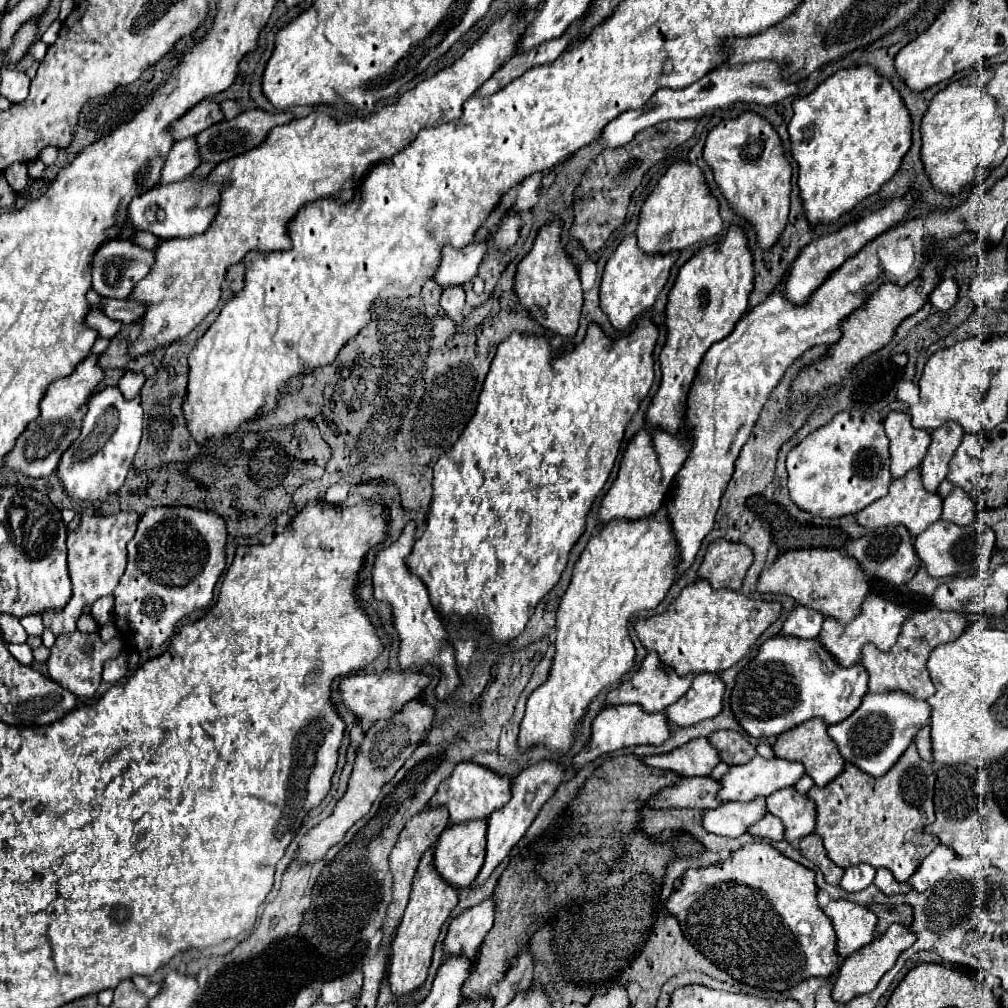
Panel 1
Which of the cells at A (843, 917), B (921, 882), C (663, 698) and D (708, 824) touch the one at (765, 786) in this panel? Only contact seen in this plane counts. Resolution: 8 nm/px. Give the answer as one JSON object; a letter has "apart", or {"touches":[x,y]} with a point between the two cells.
{"A":"apart","B":"apart","C":"apart","D":{"touches":[742,801]}}

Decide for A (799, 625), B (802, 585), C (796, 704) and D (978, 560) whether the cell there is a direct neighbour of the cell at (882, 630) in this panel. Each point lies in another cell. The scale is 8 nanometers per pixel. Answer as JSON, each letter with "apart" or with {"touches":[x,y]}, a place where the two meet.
{"A":{"touches":[820,628]},"B":{"touches":[854,617]},"C":{"touches":[833,656]},"D":"apart"}

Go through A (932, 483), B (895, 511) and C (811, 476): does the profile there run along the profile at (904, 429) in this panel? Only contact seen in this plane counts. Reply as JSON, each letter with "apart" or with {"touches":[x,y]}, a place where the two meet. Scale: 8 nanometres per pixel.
{"A":{"touches":[927,450]},"B":{"touches":[905,474]},"C":{"touches":[888,447]}}

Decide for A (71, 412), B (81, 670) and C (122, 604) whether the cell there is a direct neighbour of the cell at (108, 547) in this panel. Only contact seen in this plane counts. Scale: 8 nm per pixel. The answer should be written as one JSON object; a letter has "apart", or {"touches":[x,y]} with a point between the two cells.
{"A":"apart","B":{"touches":[66,632]},"C":{"touches":[127,554]}}

